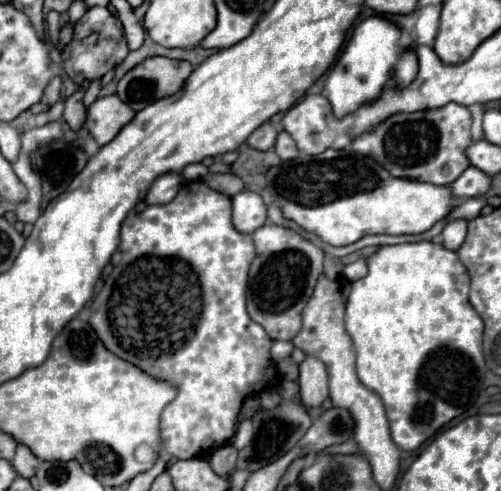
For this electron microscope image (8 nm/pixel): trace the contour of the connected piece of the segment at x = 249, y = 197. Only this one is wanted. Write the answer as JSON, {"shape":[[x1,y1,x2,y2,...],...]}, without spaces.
{"shape":[[242,191,232,197,232,225,240,233,252,233,266,223,266,205,258,193]]}

